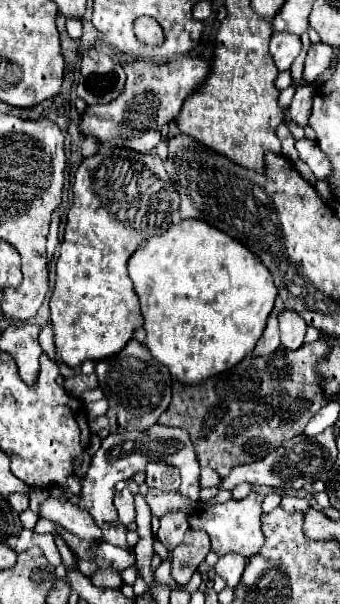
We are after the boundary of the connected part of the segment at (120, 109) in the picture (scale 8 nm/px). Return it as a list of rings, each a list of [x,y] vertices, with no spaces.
[[[184,56],[164,64],[152,60],[128,60],[122,66],[128,76],[124,92],[108,104],[88,106],[80,116],[80,134],[96,138],[100,144],[116,138],[116,146],[148,154],[160,142],[160,128],[176,120],[184,100],[206,80],[210,64],[200,58]]]

